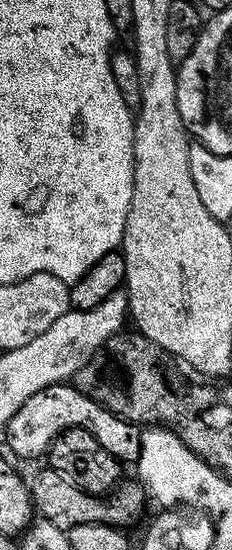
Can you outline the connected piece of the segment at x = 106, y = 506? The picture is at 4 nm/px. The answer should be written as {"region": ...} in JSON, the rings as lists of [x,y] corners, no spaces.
{"region":[[[43,469],[36,475],[36,480],[31,480],[32,506],[35,514],[41,519],[50,521],[50,525],[58,525],[58,529],[69,531],[74,525],[87,523],[109,523],[112,527],[128,529],[131,523],[140,519],[144,511],[146,491],[139,482],[121,482],[116,490],[101,497],[86,493],[78,485],[74,485],[57,471]]]}

